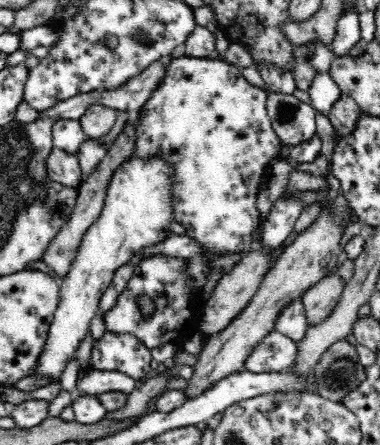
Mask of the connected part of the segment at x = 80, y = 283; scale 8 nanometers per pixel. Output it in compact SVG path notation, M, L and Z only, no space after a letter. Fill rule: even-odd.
M160 154L144 158L131 157L126 160L118 169L114 170L104 205L98 219L86 230L79 248L76 250L75 258L71 263L68 273L60 280L60 299L54 312L43 350L33 367L33 375L50 377L53 381L59 381L60 375L64 373L66 364L78 351L80 343L90 331L90 321L99 311L99 303L103 293L108 289L114 272L128 262L132 256L144 248L153 247L162 243L173 235L170 231L174 218L172 218L172 175L170 173L170 162L164 160Z

